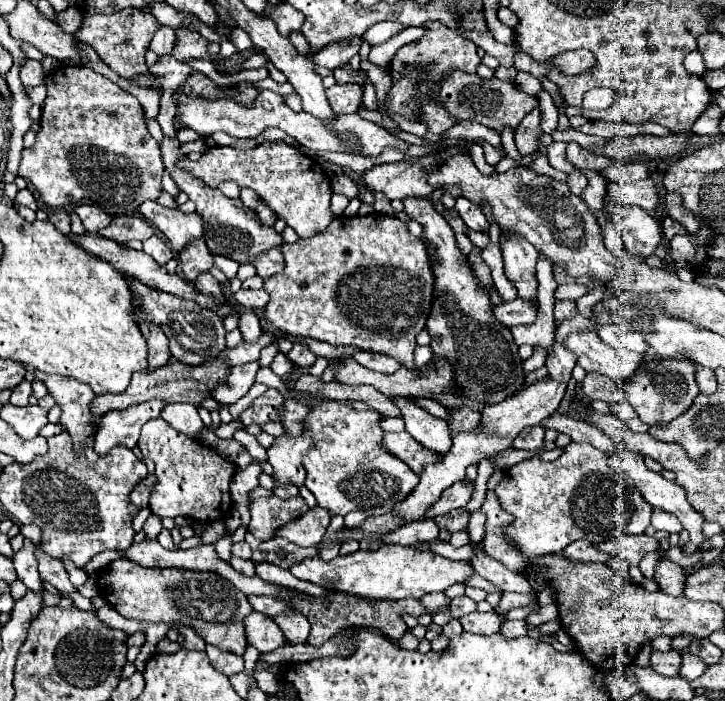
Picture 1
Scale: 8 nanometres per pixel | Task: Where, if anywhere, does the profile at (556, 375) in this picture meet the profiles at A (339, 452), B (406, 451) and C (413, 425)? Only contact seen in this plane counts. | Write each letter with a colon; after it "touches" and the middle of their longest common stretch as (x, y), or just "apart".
A: touches (406, 496)
B: touches (428, 464)
C: touches (450, 448)

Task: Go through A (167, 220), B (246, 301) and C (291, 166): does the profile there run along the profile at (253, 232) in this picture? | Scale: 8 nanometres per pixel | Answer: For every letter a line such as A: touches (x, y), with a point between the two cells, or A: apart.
A: touches (204, 222)
B: apart
C: touches (193, 175)

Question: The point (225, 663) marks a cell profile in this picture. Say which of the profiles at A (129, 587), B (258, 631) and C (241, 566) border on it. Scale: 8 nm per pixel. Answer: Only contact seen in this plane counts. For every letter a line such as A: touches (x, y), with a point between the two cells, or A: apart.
A: touches (223, 649)
B: apart
C: apart

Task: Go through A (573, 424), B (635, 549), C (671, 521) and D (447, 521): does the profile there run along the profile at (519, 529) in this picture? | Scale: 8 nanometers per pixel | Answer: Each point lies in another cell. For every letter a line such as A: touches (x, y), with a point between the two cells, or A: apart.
A: touches (591, 446)
B: touches (619, 536)
C: touches (651, 516)
D: apart

